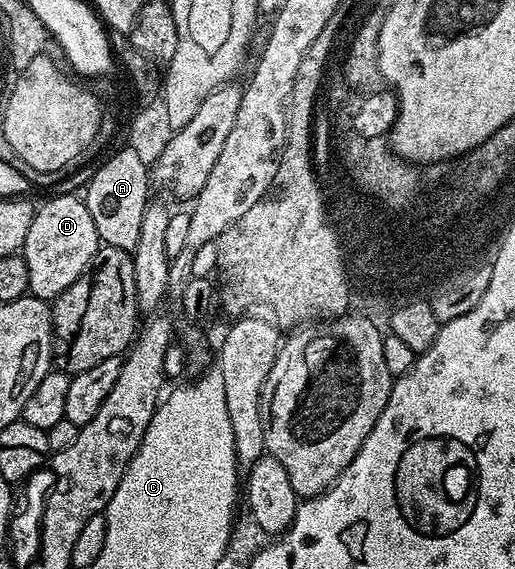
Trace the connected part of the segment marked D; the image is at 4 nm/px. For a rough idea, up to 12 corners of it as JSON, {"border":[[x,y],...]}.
{"border":[[49,196],[22,256],[28,293],[51,303],[102,242],[79,196]]}

